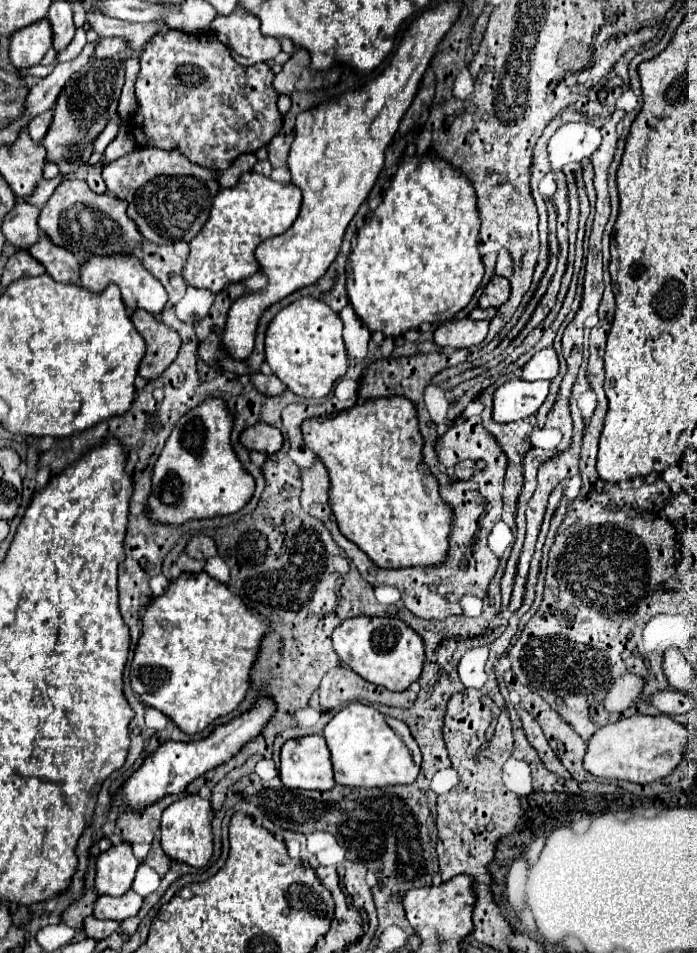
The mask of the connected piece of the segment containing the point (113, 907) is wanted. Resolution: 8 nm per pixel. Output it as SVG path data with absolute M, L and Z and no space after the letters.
M128 890L124 896L118 896L118 898L100 896L94 906L94 916L100 920L122 922L126 918L136 916L136 912L142 908L142 904L144 904L144 898L134 890Z

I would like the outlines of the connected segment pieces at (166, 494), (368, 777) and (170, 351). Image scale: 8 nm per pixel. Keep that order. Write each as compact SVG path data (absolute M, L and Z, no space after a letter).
M208 398L186 412L174 426L154 464L152 492L146 512L152 524L180 528L192 520L210 520L242 510L256 488L252 474L240 464L232 442L232 410L222 398Z
M348 704L324 728L324 738L332 752L334 780L352 788L386 788L412 784L420 772L422 752L410 728L398 720L380 714L366 704Z
M136 310L132 312L132 320L146 342L146 356L142 358L138 374L148 382L160 376L160 372L164 372L164 368L168 368L168 364L176 358L180 350L180 336L148 312Z

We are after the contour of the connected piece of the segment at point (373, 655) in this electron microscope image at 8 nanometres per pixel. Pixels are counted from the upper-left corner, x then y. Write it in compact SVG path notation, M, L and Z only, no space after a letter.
M390 616L348 618L334 630L332 644L340 660L346 662L360 678L376 686L384 686L392 692L408 690L410 684L420 678L424 666L424 642L400 618L390 618Z

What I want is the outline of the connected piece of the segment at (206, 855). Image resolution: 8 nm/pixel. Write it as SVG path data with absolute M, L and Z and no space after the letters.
M190 794L182 800L176 800L174 804L170 804L164 814L162 814L162 850L166 852L168 858L176 860L176 862L184 862L192 868L204 868L210 858L212 858L212 850L214 850L214 842L212 842L212 806L210 800L200 798L198 794Z

